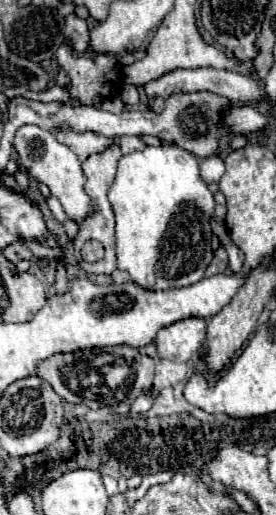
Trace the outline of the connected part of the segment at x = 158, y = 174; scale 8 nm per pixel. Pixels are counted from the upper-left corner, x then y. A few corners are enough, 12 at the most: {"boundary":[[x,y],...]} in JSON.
{"boundary":[[175,146],[119,160],[117,268],[143,290],[199,282],[213,194]]}

